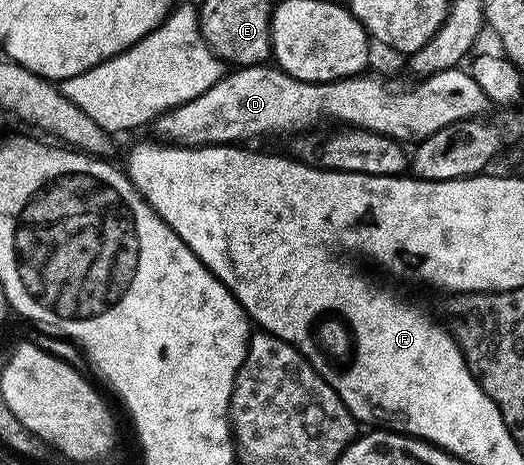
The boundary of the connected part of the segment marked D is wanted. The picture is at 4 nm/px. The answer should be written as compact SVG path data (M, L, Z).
M261 65L258 67L237 67L235 69L229 70L225 75L218 80L214 85L210 85L210 89L206 89L206 93L202 93L198 97L194 97L190 101L186 101L182 105L177 107L172 107L169 111L162 111L159 115L155 116L154 128L161 140L165 143L170 143L173 145L179 145L181 147L214 147L217 145L236 145L241 141L248 141L244 139L252 139L255 135L284 135L287 131L292 131L291 133L304 133L309 130L308 127L311 123L316 123L321 119L322 122L328 123L331 119L337 119L337 124L346 127L361 127L367 131L373 131L374 133L382 133L383 135L388 135L391 139L398 139L401 141L419 141L430 137L434 133L438 133L438 129L446 129L446 125L454 125L458 121L463 119L475 119L477 117L483 116L486 109L489 110L490 104L486 93L482 93L482 88L478 86L478 81L474 81L474 77L464 69L460 67L451 67L445 71L439 71L433 75L425 75L419 81L412 81L409 87L403 87L400 83L387 83L384 79L375 79L374 76L368 75L369 73L361 73L359 75L351 75L348 79L337 79L335 83L307 83L306 81L298 81L294 77L290 77L281 71L279 67L275 65Z

